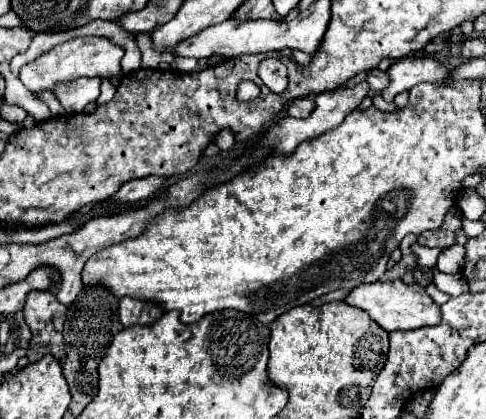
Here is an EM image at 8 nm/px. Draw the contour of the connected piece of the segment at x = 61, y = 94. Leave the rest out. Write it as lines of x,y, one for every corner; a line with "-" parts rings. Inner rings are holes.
79,78
71,84
59,84
55,88
55,96
61,102
61,106
69,112
83,112
83,108
89,102
95,102
99,98
99,86
101,78

